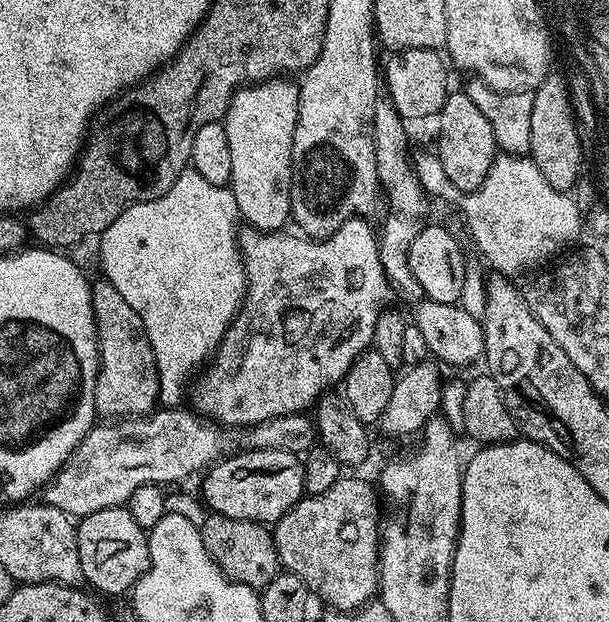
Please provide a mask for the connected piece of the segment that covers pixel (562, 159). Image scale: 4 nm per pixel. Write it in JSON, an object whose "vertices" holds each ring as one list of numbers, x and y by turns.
{"vertices":[[561,75,547,76,541,86,537,87,530,98,530,158,538,164,547,181,559,191,568,192,581,170,581,164,573,155,580,143,579,137,571,135,576,123,569,123,571,118,569,105,571,96]]}

